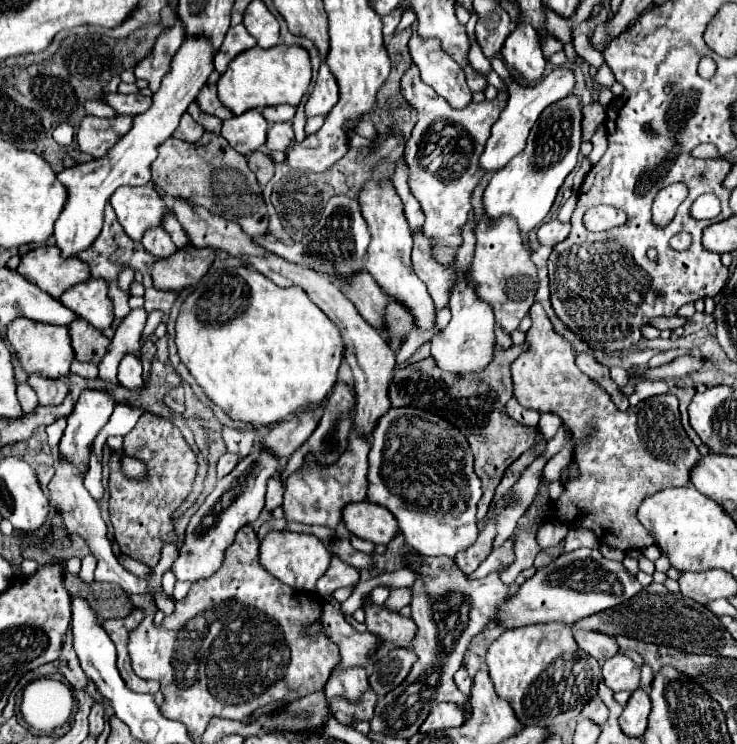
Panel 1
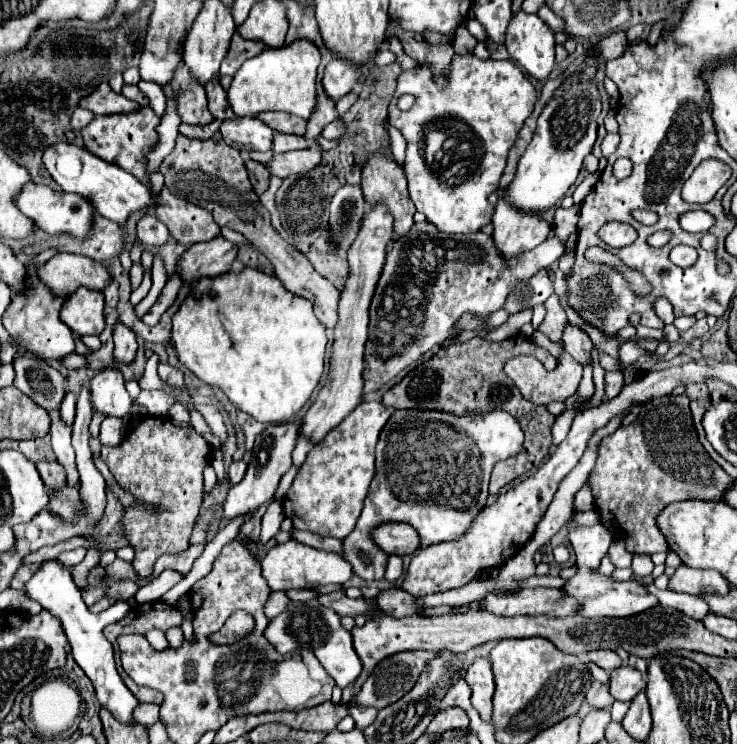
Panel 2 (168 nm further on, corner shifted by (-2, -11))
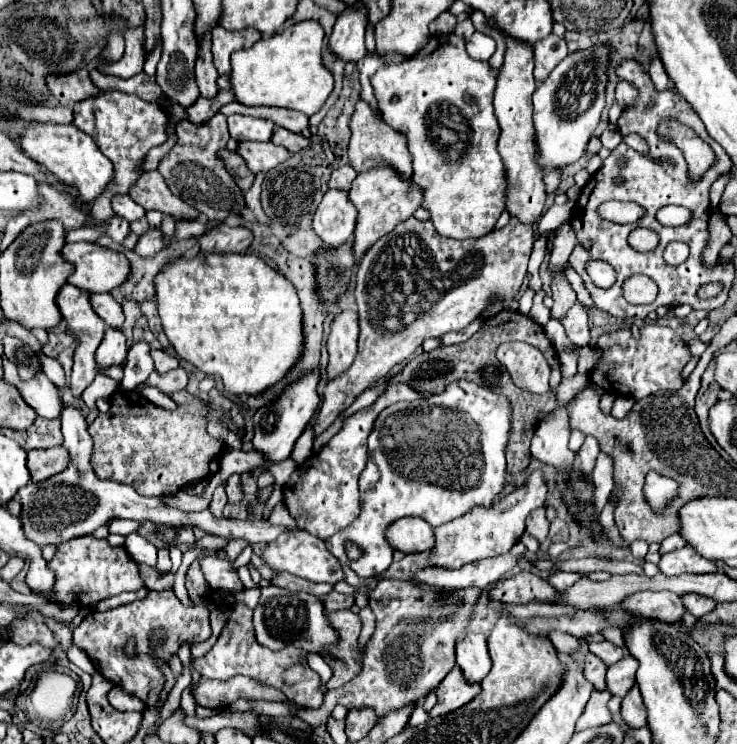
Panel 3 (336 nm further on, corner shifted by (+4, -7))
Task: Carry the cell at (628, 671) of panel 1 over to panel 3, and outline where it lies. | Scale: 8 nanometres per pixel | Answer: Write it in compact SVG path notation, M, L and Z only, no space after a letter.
M625 656L617 664L609 666L609 670L607 670L607 690L613 696L623 698L629 692L629 688L635 684L637 666L639 666L639 662L633 656Z

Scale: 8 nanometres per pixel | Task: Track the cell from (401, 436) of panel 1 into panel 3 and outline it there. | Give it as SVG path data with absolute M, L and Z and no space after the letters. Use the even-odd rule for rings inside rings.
M467 380L451 382L451 384L445 388L445 392L441 392L441 394L433 394L433 396L427 396L427 398L421 398L421 400L413 400L413 402L397 402L397 404L385 408L385 410L377 416L375 426L373 426L373 430L371 430L371 434L369 434L369 460L367 460L365 470L363 470L361 476L359 476L361 514L359 514L359 518L357 518L349 528L333 534L333 536L327 540L327 550L329 550L343 566L349 564L351 570L353 570L357 576L361 576L361 578L373 578L373 576L379 576L381 572L385 572L385 570L391 566L391 562L393 562L391 556L393 556L395 550L393 550L391 544L387 542L385 532L387 532L389 524L393 524L395 520L399 520L399 518L403 518L403 516L423 516L429 524L441 526L441 524L447 524L447 522L451 522L451 520L467 514L469 510L473 510L473 508L477 508L477 506L483 506L483 508L493 506L497 494L499 494L499 492L503 490L503 486L505 486L505 476L507 476L507 468L505 468L505 444L507 444L507 438L509 438L509 400L507 400L505 396L501 396L501 394L495 394L495 392L483 388L483 386L475 384L475 382L467 382ZM347 542L357 544L359 550L361 550L361 556L359 556L355 562L349 562L349 558L347 558L347 554L345 554L345 544L347 544Z

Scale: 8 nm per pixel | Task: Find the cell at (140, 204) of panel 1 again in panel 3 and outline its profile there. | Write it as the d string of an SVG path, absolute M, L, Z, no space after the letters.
M33 124L23 128L21 132L21 148L37 160L39 164L45 164L49 172L53 172L61 182L73 184L79 190L79 196L83 200L93 202L105 184L109 184L113 176L113 164L103 156L103 152L97 148L93 140L85 132L81 132L75 124L59 126L59 124Z

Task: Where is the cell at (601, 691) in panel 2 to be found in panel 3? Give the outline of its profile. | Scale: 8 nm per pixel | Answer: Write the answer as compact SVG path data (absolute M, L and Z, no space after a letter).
M587 652L585 656L585 678L595 686L595 690L605 690L605 672L607 672L607 664L597 658L595 654Z

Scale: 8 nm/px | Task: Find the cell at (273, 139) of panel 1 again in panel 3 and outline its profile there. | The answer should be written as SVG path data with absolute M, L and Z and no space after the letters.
M279 126L275 128L271 142L287 148L291 154L295 154L295 152L299 152L299 150L303 150L303 148L307 148L311 144L309 138L305 138L301 134L295 134L295 132L289 132L285 128L279 128Z

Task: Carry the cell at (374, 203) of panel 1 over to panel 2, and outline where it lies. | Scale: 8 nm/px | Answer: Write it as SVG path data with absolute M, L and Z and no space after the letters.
M387 152L375 154L363 168L363 182L361 182L361 190L365 196L365 202L369 206L377 206L383 204L387 208L387 212L393 216L393 240L401 240L409 234L411 224L413 224L413 214L415 214L415 206L409 198L407 192L407 180L405 180L405 172L401 166L395 164L393 156Z

